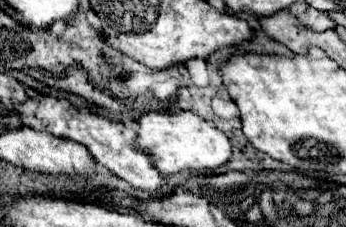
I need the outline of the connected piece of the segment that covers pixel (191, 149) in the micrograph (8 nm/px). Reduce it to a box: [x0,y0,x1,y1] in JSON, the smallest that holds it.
[134,111,232,175]

